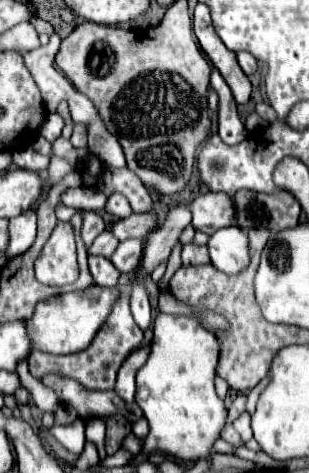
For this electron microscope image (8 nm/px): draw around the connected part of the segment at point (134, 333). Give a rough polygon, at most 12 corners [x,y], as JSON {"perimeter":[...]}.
{"perimeter":[[123,289],[97,339],[65,357],[29,357],[41,379],[61,373],[87,389],[109,391],[144,332]]}

